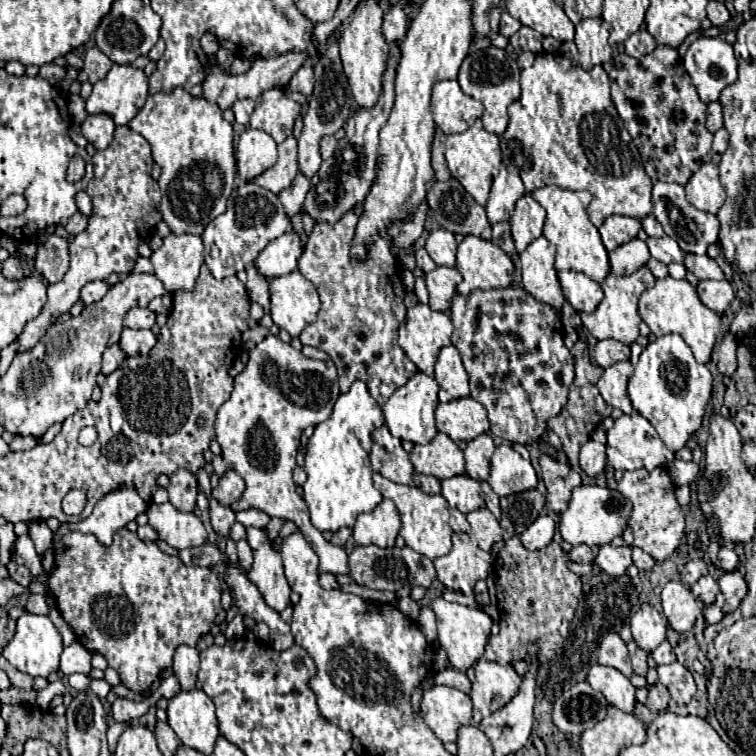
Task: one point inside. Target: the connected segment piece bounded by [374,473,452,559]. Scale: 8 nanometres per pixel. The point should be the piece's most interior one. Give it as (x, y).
(425, 528)

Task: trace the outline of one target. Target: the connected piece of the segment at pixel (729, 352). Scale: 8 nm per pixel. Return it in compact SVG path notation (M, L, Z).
M726 333L718 349L718 371L726 377L732 377L736 373L736 367L736 337L732 333Z

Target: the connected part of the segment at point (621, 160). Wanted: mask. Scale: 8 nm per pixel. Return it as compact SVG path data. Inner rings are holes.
M538 53L532 67L522 69L520 85L522 95L508 107L510 123L508 129L500 135L500 147L502 161L508 165L508 169L522 177L526 191L530 193L532 189L544 185L558 185L560 189L570 191L590 191L590 221L596 227L600 227L602 221L610 215L628 215L634 219L650 215L652 181L646 175L642 163L632 157L630 135L624 127L624 121L620 121L616 107L612 105L610 79L606 71L600 65L590 71L574 67L570 59L560 53Z

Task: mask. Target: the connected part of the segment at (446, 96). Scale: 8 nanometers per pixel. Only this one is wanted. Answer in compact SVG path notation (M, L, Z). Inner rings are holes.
M438 81L432 89L432 115L438 129L446 135L466 131L484 113L480 101L464 95L458 81Z

